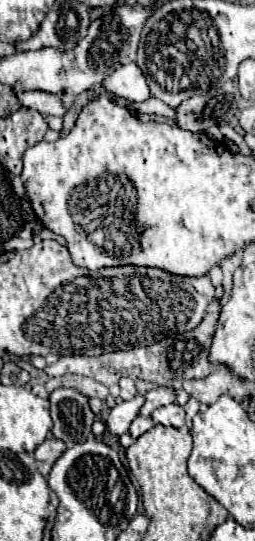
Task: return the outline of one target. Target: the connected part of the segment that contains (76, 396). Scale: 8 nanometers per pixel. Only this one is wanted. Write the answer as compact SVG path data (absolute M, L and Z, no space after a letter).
M76 389L52 391L50 413L54 419L52 435L64 441L68 447L72 443L84 443L92 431L94 413L88 405L88 397Z

